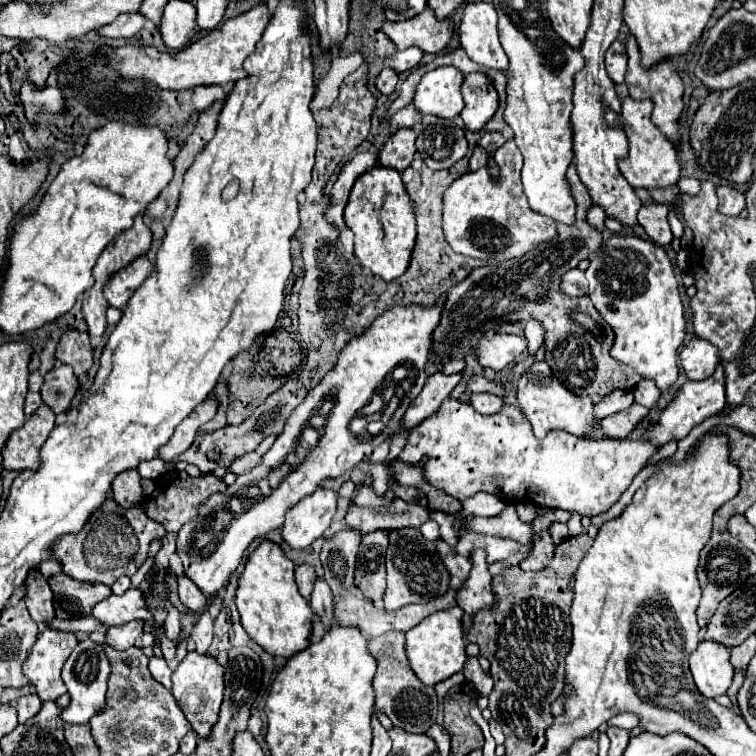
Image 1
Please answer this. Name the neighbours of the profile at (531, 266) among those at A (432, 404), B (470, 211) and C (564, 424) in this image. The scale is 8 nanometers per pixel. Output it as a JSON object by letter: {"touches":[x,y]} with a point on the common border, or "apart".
{"A":{"touches":[434,373]},"B":{"touches":[527,252]},"C":{"touches":[565,386]}}

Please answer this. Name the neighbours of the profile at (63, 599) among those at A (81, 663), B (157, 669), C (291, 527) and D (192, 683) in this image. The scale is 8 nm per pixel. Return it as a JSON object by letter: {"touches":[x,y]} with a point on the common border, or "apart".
{"A":"apart","B":"apart","C":"apart","D":"apart"}

